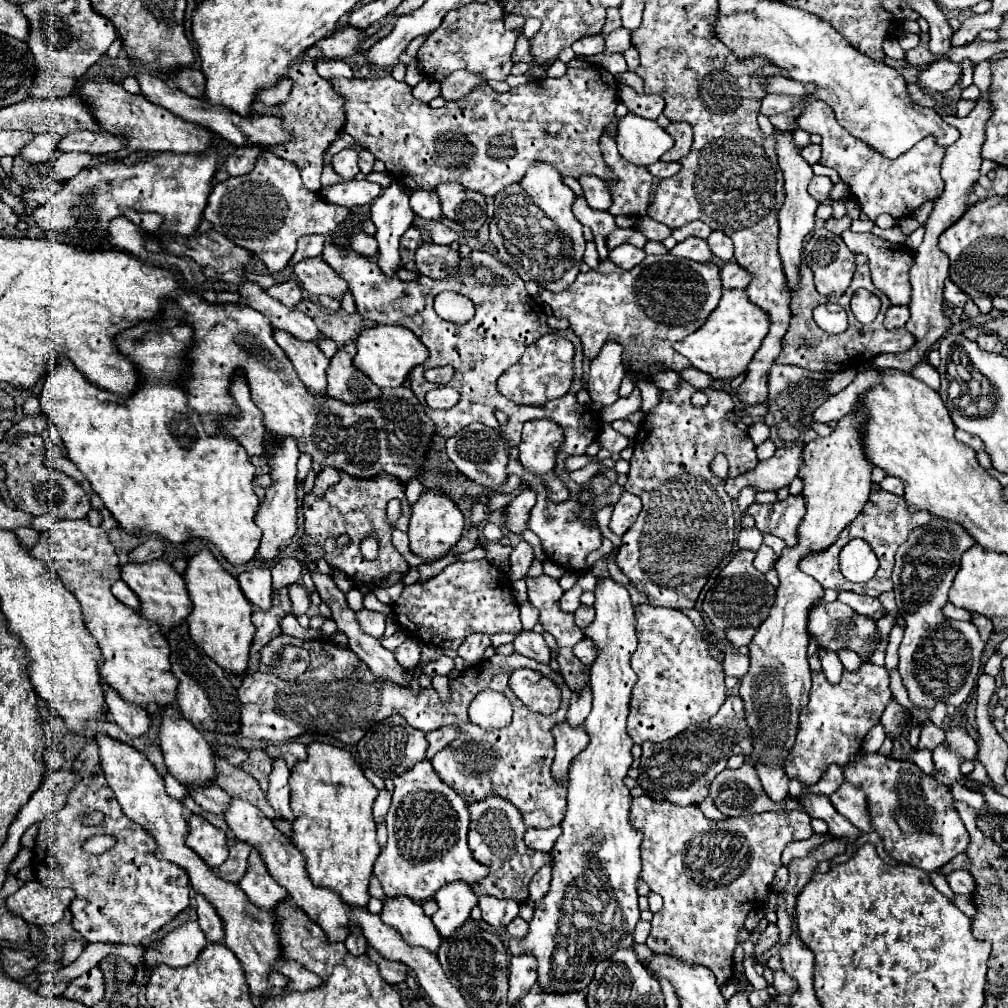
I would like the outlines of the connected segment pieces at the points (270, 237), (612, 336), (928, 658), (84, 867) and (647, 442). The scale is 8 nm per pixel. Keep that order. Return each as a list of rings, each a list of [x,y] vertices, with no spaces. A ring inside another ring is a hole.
[[[268,150],[258,156],[250,174],[216,184],[204,208],[204,218],[214,224],[216,232],[258,256],[270,272],[288,266],[300,236],[330,234],[348,214],[348,208],[328,204],[318,192],[308,192],[300,180],[296,164],[278,158]]]
[[[662,254],[662,256],[646,256],[644,262],[632,268],[630,272],[616,268],[610,260],[600,260],[596,270],[578,274],[578,278],[562,292],[550,292],[540,288],[538,296],[552,308],[554,316],[570,320],[570,330],[580,338],[586,358],[596,356],[596,352],[600,352],[606,340],[616,340],[624,346],[626,368],[632,368],[644,376],[654,376],[666,370],[666,366],[662,365],[670,365],[674,372],[680,372],[690,366],[688,360],[684,360],[684,356],[680,356],[672,346],[674,342],[684,340],[684,336],[692,334],[696,328],[704,324],[704,320],[710,316],[710,312],[716,308],[722,296],[722,282],[720,282],[720,268],[714,262],[700,264],[694,260],[676,258],[672,254]]]
[[[932,516],[928,524],[914,528],[896,552],[892,570],[894,594],[898,612],[902,612],[902,618],[906,620],[904,638],[898,650],[898,670],[910,700],[924,710],[932,710],[938,702],[966,702],[980,674],[984,642],[980,640],[976,626],[950,620],[942,614],[942,608],[948,602],[948,590],[960,568],[960,558],[974,544],[976,540],[958,522]]]
[[[92,770],[92,772],[84,772],[84,778],[68,792],[68,800],[66,800],[66,804],[64,804],[64,808],[62,810],[58,810],[52,818],[48,818],[48,820],[44,820],[42,824],[40,824],[40,832],[38,832],[38,840],[36,840],[36,848],[34,848],[34,856],[32,856],[32,868],[34,868],[34,874],[36,874],[36,878],[44,884],[44,886],[48,886],[48,888],[72,888],[74,892],[76,892],[76,898],[72,900],[72,904],[70,904],[70,912],[72,912],[72,926],[74,926],[74,930],[76,932],[80,932],[88,942],[110,942],[110,944],[138,944],[140,940],[144,940],[146,936],[152,936],[154,932],[158,932],[162,926],[166,926],[170,920],[174,920],[186,906],[188,906],[188,902],[190,902],[190,884],[188,884],[188,876],[184,876],[184,870],[182,868],[176,868],[176,864],[168,864],[168,862],[160,862],[156,856],[154,856],[154,850],[156,850],[156,842],[148,836],[148,832],[144,832],[142,828],[140,828],[140,824],[136,824],[136,822],[132,822],[132,820],[128,820],[126,816],[124,816],[124,812],[122,812],[122,808],[120,808],[120,804],[118,804],[118,800],[116,800],[116,796],[114,796],[114,792],[112,792],[112,788],[108,788],[108,784],[106,784],[106,780],[104,780],[104,776],[102,776],[102,772],[100,770]],[[92,810],[98,810],[98,812],[102,812],[104,814],[104,822],[102,824],[98,824],[98,826],[90,826],[90,824],[86,824],[84,822],[84,818],[92,812]],[[96,834],[110,834],[110,836],[114,836],[116,838],[116,844],[108,850],[108,852],[104,852],[104,854],[86,854],[86,852],[80,852],[80,848],[82,848],[82,844],[90,838],[90,836],[96,836]]]
[[[680,380],[674,392],[660,392],[660,402],[646,412],[644,422],[638,426],[638,434],[634,438],[634,456],[630,460],[628,482],[624,490],[636,494],[642,500],[642,512],[632,528],[622,536],[622,546],[616,556],[618,568],[630,578],[630,582],[646,592],[650,604],[666,606],[666,608],[694,608],[700,590],[708,582],[710,572],[732,552],[734,546],[734,510],[732,498],[726,496],[724,480],[716,478],[710,472],[710,462],[718,452],[722,452],[730,460],[728,476],[738,476],[742,472],[752,470],[758,464],[756,446],[750,440],[748,432],[738,428],[728,414],[736,410],[732,396],[726,390],[704,390],[708,396],[708,404],[696,408],[692,404],[692,394],[696,388],[686,380]]]

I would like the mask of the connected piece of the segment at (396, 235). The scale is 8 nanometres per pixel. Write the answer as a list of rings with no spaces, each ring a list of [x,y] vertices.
[[[392,180],[392,184],[374,200],[370,218],[378,228],[376,242],[380,250],[380,268],[388,276],[396,276],[400,268],[398,242],[414,220],[414,212],[408,204],[408,188],[404,188],[398,180]]]

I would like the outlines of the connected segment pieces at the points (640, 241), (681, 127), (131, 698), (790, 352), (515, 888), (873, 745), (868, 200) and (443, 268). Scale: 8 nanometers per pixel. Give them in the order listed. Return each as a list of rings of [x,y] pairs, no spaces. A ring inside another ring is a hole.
[[[616,228],[616,232],[608,236],[608,248],[614,248],[618,244],[632,244],[636,248],[644,248],[646,236],[636,228]]]
[[[674,122],[666,128],[666,132],[674,138],[674,146],[668,154],[662,156],[664,162],[678,162],[682,156],[686,156],[690,152],[690,144],[692,144],[692,128],[686,122]]]
[[[86,518],[58,520],[50,532],[40,534],[30,554],[42,560],[80,602],[82,620],[104,656],[104,664],[100,664],[102,680],[112,686],[124,702],[144,710],[148,710],[150,704],[156,704],[160,710],[172,704],[178,696],[178,680],[170,672],[170,646],[156,624],[144,620],[136,610],[124,608],[124,604],[112,596],[110,586],[120,578],[120,562],[108,534],[100,526],[90,526]]]
[[[856,254],[856,262],[858,262],[858,268],[854,272],[854,278],[852,278],[852,284],[848,288],[848,292],[844,296],[840,296],[838,300],[830,300],[830,302],[838,302],[846,312],[848,312],[848,328],[842,332],[842,334],[828,334],[824,330],[820,330],[814,320],[812,320],[812,310],[818,306],[818,304],[826,304],[828,298],[820,296],[814,288],[814,280],[812,280],[812,270],[802,264],[800,266],[800,284],[792,296],[792,318],[790,318],[790,328],[788,332],[784,334],[782,338],[782,352],[780,356],[774,360],[774,364],[792,364],[792,366],[800,366],[800,368],[806,368],[806,370],[816,370],[816,372],[842,372],[842,370],[858,370],[862,364],[870,362],[872,358],[876,358],[878,354],[888,354],[888,352],[906,352],[914,346],[914,336],[908,332],[908,330],[886,330],[882,320],[884,320],[884,314],[886,314],[886,308],[890,306],[890,300],[886,298],[884,292],[880,292],[872,280],[870,280],[870,270],[868,270],[868,258],[864,254]],[[858,288],[866,288],[870,290],[872,294],[876,294],[880,300],[882,300],[882,308],[880,308],[880,314],[878,318],[864,326],[860,324],[852,310],[850,310],[850,298],[852,294],[858,290]]]
[[[488,798],[468,806],[470,812],[470,832],[468,832],[468,848],[480,864],[488,866],[490,872],[484,880],[472,884],[476,896],[496,896],[496,898],[512,898],[516,902],[528,900],[528,884],[538,868],[550,864],[550,854],[530,850],[524,844],[524,832],[528,826],[524,824],[516,806],[508,800]]]
[[[876,724],[876,726],[868,732],[868,736],[864,738],[862,750],[864,750],[864,752],[878,752],[878,748],[880,748],[882,742],[884,742],[884,738],[886,738],[886,734],[884,734],[882,724]]]
[[[810,98],[804,106],[802,116],[798,118],[798,128],[818,132],[822,136],[820,164],[834,168],[840,174],[840,180],[850,188],[860,210],[870,220],[876,220],[884,212],[892,218],[906,218],[924,202],[936,200],[944,188],[944,182],[940,178],[940,164],[946,150],[936,148],[936,142],[932,138],[924,138],[920,140],[920,144],[916,144],[916,148],[908,150],[896,160],[888,160],[876,154],[876,150],[868,148],[862,140],[858,142],[846,128],[836,122],[832,108],[816,98]]]
[[[426,240],[416,250],[416,256],[414,256],[416,270],[430,278],[444,278],[452,274],[448,268],[454,268],[458,260],[460,260],[458,250],[452,250],[450,246],[434,244],[432,240]]]

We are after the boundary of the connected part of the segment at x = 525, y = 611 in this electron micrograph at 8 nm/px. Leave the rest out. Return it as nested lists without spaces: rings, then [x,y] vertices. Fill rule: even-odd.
[[[524,602],[520,604],[520,618],[522,618],[524,630],[532,630],[538,622],[538,610],[530,602]]]

